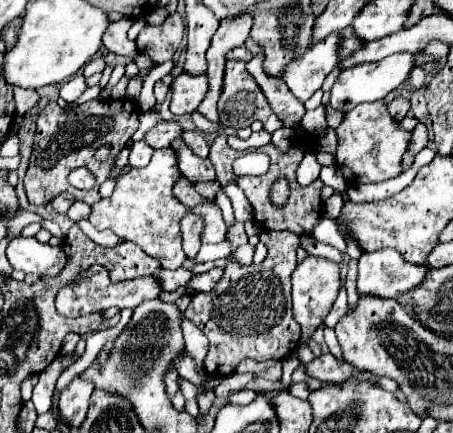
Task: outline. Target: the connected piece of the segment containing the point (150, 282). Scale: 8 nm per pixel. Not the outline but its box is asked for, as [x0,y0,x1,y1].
[56,265,162,317]

